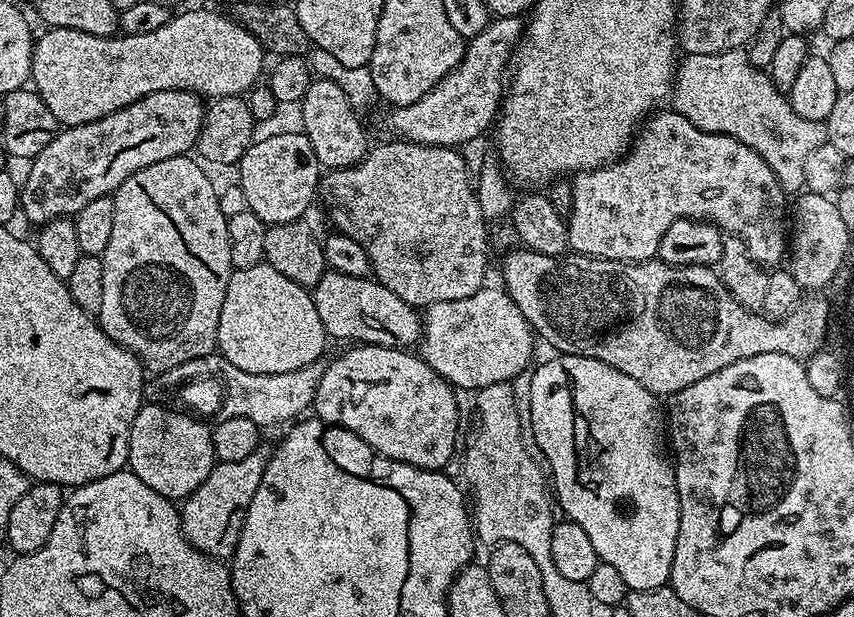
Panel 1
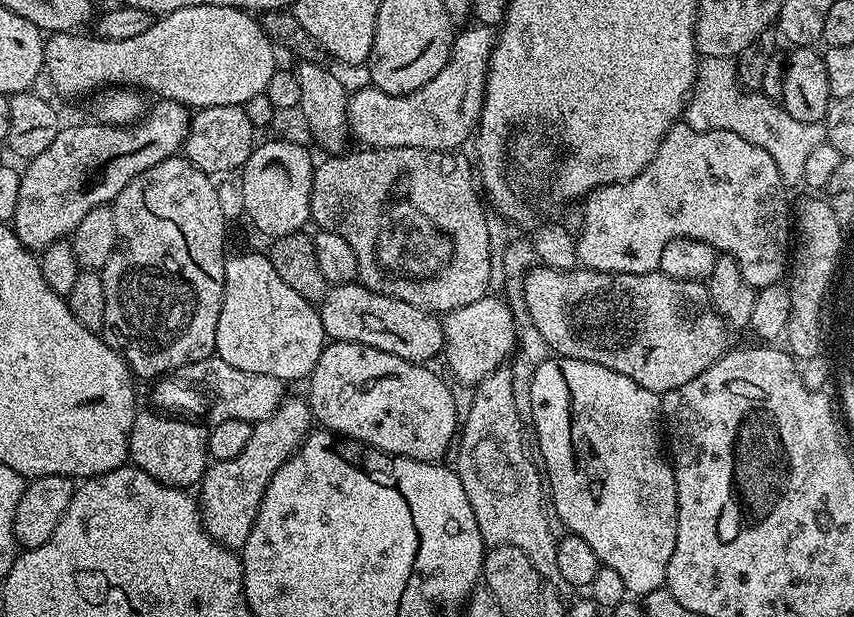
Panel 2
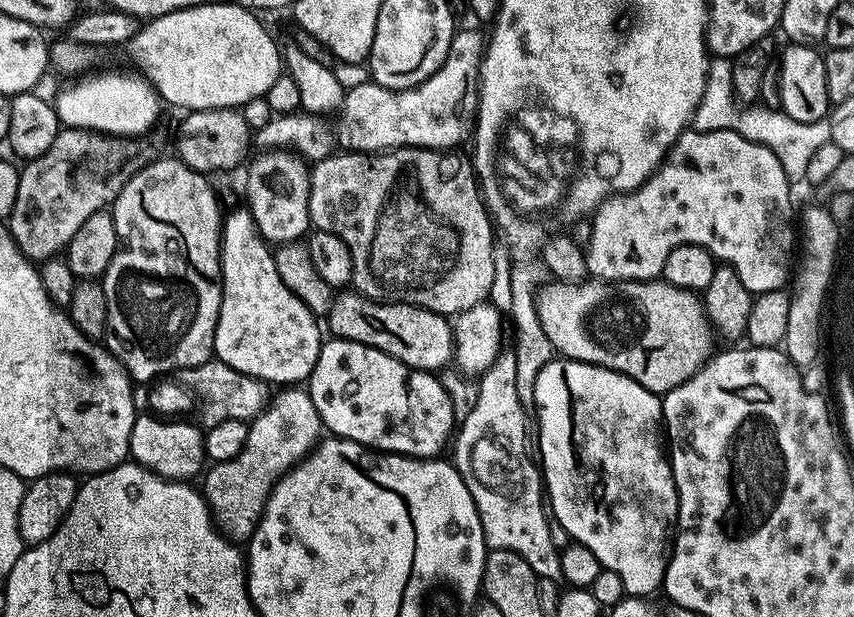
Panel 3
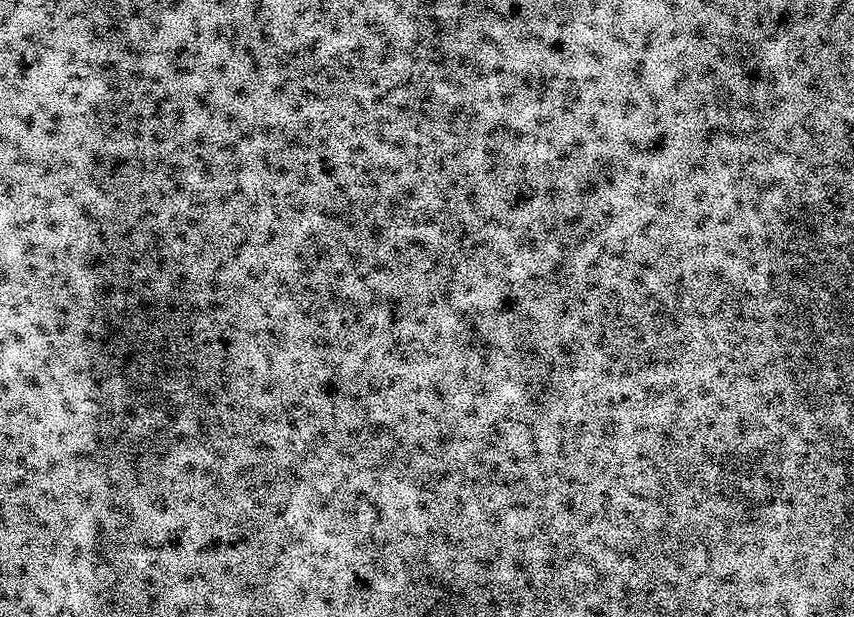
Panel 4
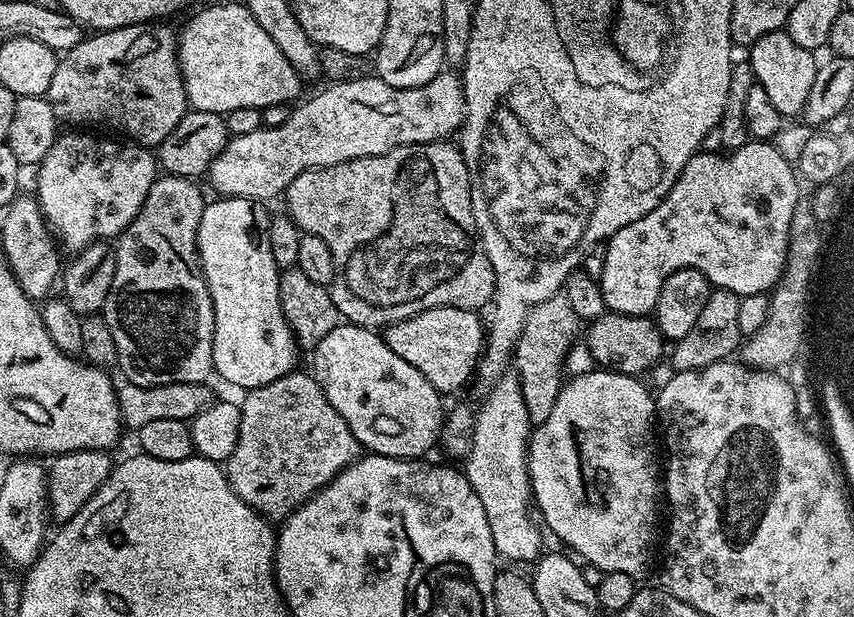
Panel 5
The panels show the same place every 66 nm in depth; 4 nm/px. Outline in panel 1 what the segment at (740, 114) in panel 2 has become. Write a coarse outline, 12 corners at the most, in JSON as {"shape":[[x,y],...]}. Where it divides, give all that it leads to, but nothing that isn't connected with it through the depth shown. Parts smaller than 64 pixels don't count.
{"shape":[[747,51],[685,55],[670,104],[774,170],[785,193],[828,139]]}

